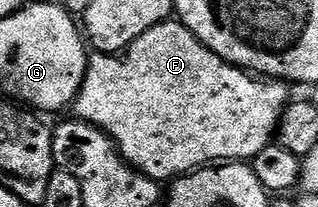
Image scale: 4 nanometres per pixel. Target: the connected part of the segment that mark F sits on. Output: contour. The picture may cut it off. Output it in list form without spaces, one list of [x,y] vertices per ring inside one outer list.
[[[169,20],[150,28],[142,36],[138,36],[138,40],[134,40],[128,45],[127,50],[119,54],[93,53],[88,59],[84,82],[75,98],[74,109],[76,108],[75,117],[79,121],[88,122],[111,136],[125,162],[141,170],[147,178],[154,178],[157,182],[164,184],[169,180],[190,174],[193,170],[207,168],[213,164],[251,160],[254,156],[258,156],[258,152],[262,152],[262,148],[273,145],[278,134],[280,117],[284,115],[284,109],[288,107],[290,101],[288,90],[289,87],[279,80],[257,80],[248,71],[231,66],[226,60],[222,60],[222,56],[210,52],[210,48],[206,48],[206,44],[202,44],[202,40],[194,36],[194,32],[187,30],[183,22]]]

